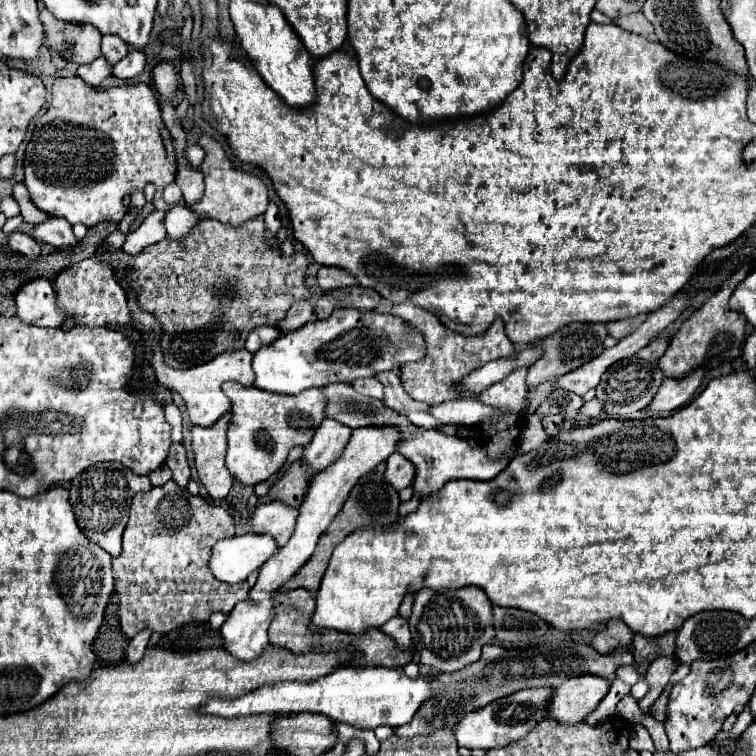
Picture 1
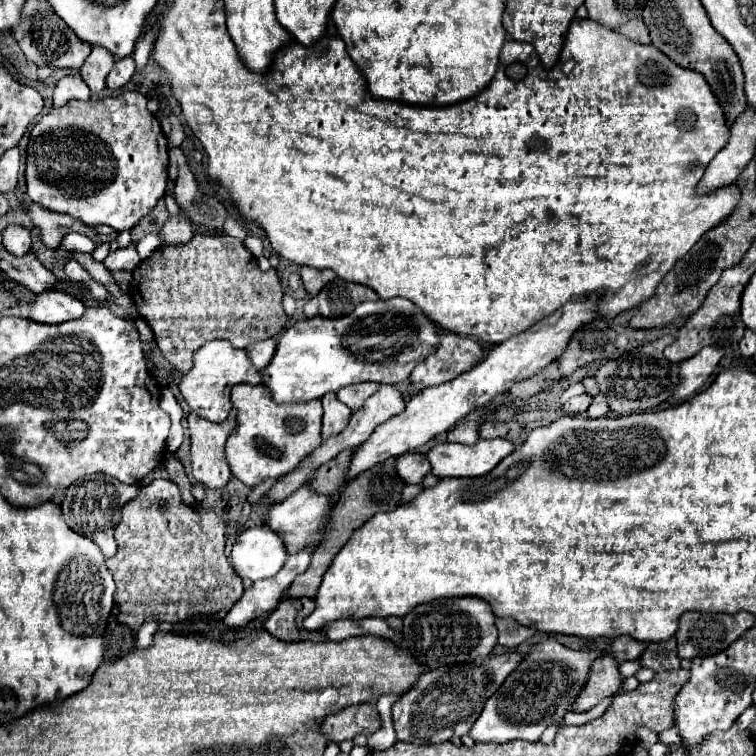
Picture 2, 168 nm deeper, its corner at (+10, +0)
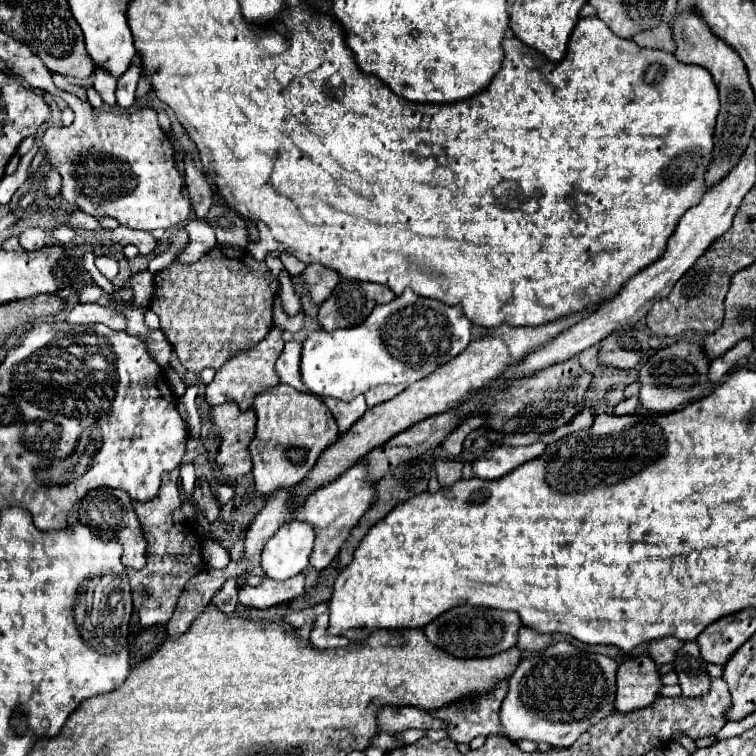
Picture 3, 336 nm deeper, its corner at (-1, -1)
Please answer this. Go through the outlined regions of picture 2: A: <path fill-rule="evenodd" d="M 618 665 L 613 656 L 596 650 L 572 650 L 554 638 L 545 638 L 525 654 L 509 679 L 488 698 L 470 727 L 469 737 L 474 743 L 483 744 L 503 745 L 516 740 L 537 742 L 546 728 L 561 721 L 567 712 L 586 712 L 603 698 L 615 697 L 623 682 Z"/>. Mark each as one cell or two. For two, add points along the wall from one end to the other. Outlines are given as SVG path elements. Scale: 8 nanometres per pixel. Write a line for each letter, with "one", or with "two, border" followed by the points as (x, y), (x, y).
A: two, border (601, 654), (590, 665), (582, 688), (570, 704), (571, 710)

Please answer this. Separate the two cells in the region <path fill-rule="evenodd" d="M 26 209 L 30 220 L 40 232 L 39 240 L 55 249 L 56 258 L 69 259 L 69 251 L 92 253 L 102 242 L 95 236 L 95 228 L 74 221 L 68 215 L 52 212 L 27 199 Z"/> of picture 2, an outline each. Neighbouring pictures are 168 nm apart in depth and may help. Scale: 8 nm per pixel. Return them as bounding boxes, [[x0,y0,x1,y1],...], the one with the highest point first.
[[26,199,102,249],[55,233,97,260]]

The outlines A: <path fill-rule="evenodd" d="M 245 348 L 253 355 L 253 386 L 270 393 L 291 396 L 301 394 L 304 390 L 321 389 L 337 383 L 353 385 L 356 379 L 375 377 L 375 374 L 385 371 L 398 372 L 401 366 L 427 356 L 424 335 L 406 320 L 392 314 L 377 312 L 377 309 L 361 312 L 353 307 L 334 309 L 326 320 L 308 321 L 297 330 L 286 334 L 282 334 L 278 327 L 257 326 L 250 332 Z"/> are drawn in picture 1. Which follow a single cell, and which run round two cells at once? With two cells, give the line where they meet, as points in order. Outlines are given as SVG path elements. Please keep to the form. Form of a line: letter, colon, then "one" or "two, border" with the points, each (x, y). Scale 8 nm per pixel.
A: two, border (281, 333), (270, 345), (266, 345), (252, 354)

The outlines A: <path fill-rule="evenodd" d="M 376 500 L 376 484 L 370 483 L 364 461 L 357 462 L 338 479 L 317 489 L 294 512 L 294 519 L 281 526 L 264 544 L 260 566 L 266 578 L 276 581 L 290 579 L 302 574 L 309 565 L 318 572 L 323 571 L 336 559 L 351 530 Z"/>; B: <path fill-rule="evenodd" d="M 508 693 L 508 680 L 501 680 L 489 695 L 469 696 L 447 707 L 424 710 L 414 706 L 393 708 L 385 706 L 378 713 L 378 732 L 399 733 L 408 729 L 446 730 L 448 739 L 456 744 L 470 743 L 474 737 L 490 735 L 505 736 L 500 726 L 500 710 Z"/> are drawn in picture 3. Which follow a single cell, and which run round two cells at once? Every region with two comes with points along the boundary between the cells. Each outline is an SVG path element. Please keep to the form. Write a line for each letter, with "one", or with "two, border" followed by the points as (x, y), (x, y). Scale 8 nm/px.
A: two, border (294, 518), (306, 520), (314, 530), (314, 543), (308, 557), (310, 564)
B: two, border (430, 710), (429, 713), (433, 717), (440, 718), (447, 724), (446, 729)

